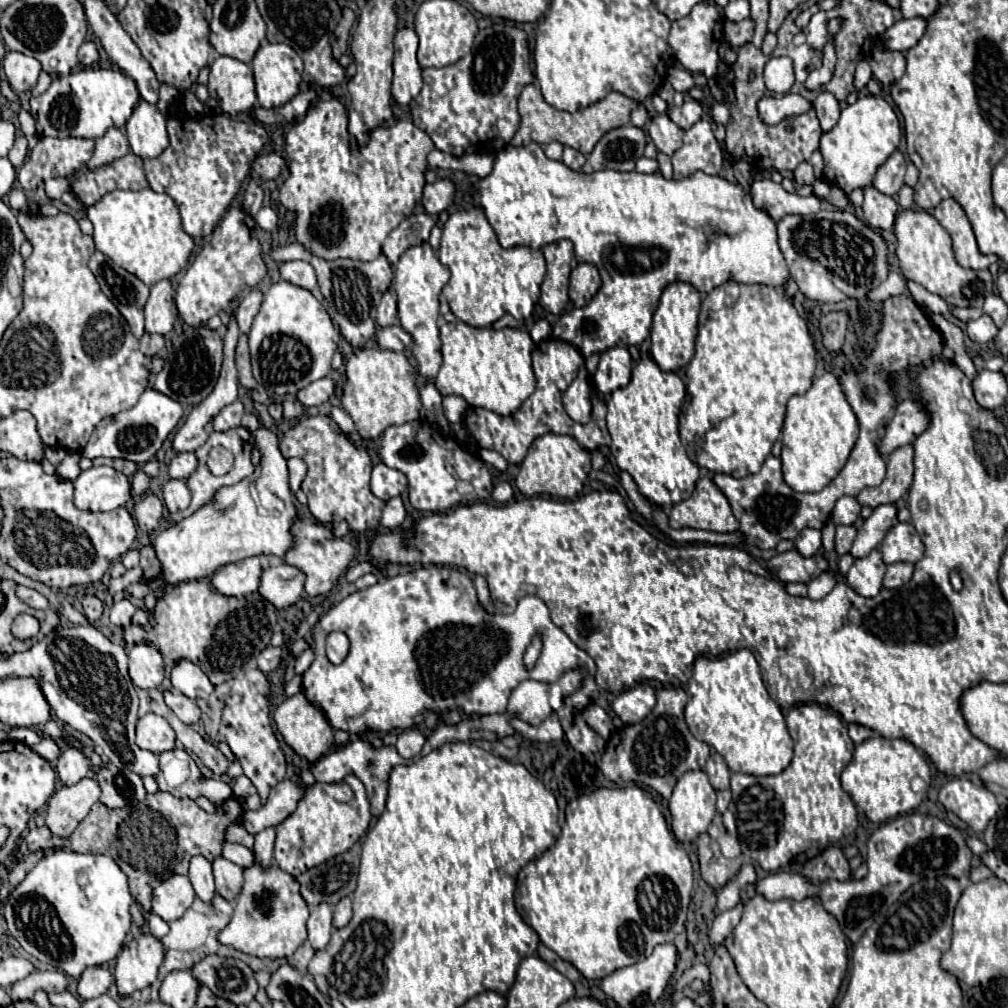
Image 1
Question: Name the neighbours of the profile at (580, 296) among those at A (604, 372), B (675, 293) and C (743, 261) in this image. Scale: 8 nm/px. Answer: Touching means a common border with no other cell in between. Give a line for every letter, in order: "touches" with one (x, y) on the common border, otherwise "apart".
A: apart
B: apart
C: touches (600, 285)

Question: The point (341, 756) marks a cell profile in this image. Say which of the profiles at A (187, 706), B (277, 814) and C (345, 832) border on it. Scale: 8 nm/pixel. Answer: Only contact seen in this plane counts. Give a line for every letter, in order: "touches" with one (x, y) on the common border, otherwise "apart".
A: apart
B: touches (313, 774)
C: touches (360, 782)

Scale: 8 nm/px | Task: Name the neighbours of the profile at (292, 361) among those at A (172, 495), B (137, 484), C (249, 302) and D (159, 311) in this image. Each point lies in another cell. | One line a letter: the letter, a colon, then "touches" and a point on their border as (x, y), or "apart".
A: apart
B: apart
C: touches (257, 312)
D: apart

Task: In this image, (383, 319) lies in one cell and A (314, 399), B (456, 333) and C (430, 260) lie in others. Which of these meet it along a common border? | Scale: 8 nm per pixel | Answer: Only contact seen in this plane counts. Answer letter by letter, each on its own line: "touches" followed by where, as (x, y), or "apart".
A: apart
B: apart
C: touches (396, 306)

